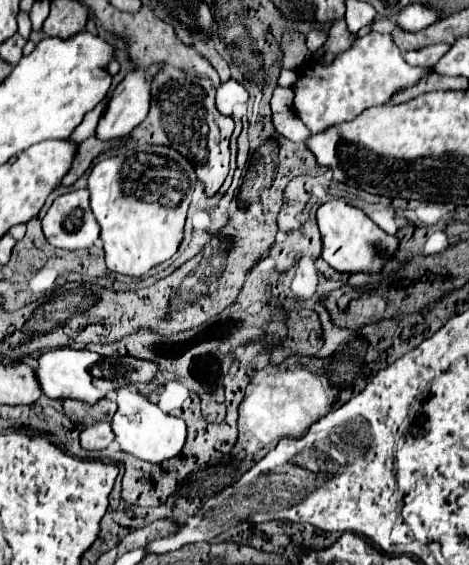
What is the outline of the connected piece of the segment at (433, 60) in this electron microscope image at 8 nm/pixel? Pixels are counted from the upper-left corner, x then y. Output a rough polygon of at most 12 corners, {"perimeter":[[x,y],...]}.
{"perimeter":[[451,44],[405,52],[411,66],[435,66],[449,52]]}

